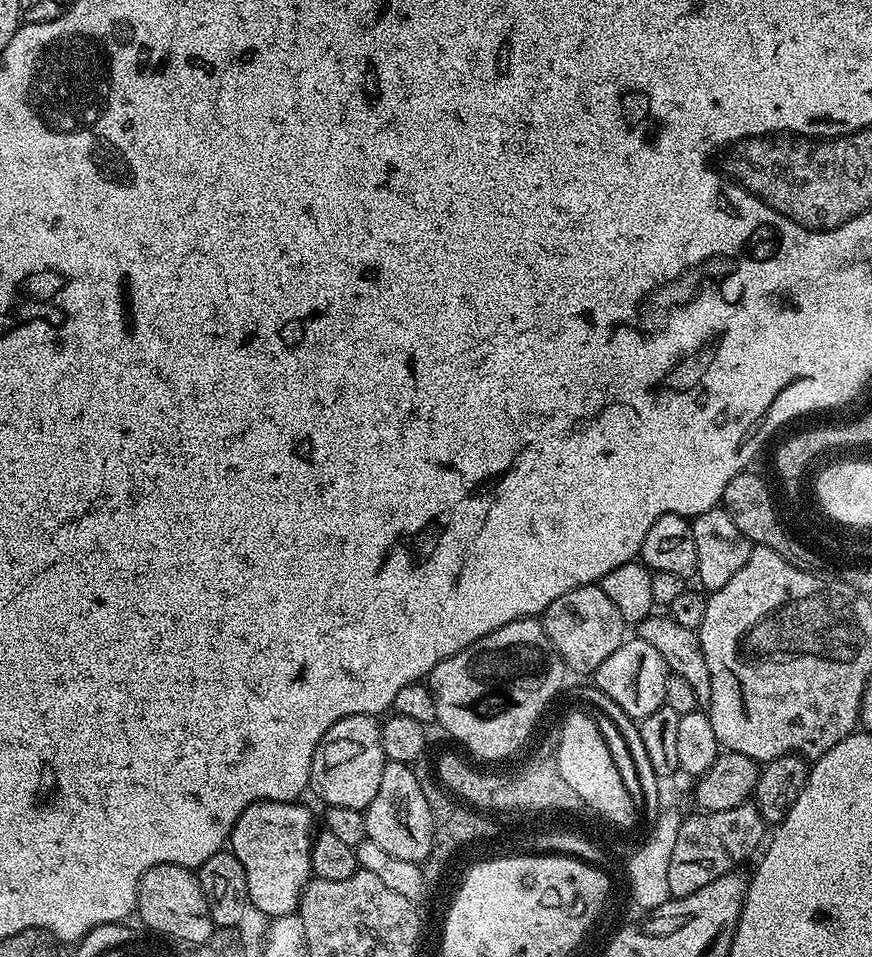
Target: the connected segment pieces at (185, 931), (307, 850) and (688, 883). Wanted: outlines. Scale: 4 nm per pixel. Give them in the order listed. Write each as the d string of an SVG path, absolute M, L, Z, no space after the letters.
M155 864L146 870L140 881L143 891L136 895L136 906L144 911L145 919L152 927L188 940L202 940L208 936L212 918L202 894L199 875L193 869L180 864Z
M260 800L238 818L230 837L230 850L246 870L246 886L251 907L267 918L291 916L300 907L300 896L312 876L312 812L300 802Z
M745 802L717 812L700 810L695 814L697 816L685 815L681 819L678 842L674 842L674 854L670 854L670 875L666 882L670 882L672 898L694 894L694 890L702 890L702 886L714 882L714 878L739 869L739 864L756 847L759 849L765 839L766 825L755 803Z

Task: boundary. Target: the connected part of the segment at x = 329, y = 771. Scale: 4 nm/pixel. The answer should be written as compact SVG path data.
M347 716L342 718L318 742L310 766L308 783L310 792L325 805L350 806L367 809L368 803L378 794L385 766L384 751L380 741L381 721L374 716Z

